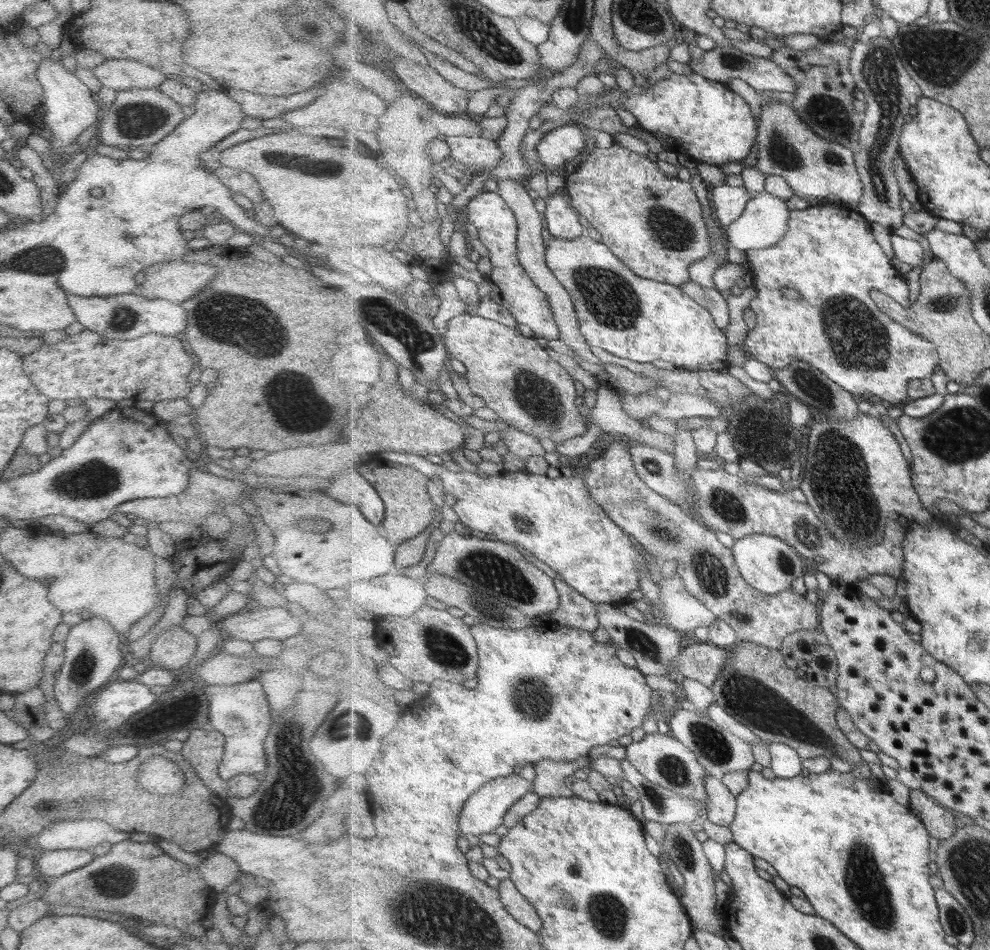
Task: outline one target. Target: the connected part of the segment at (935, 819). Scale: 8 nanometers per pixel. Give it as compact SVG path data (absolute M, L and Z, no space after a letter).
M910 789L910 807L917 813L933 838L934 844L951 839L959 827L958 815L944 807L923 789Z

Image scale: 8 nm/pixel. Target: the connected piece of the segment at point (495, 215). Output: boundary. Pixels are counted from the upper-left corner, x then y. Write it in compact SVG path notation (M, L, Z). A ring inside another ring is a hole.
M488 189L471 198L466 207L468 222L477 228L479 239L489 252L492 264L489 278L499 288L500 298L497 298L497 302L509 308L517 322L533 328L534 336L543 337L547 341L555 340L555 320L551 312L545 308L547 300L541 296L541 289L531 282L531 277L519 260L518 232L520 230L515 212L498 192Z

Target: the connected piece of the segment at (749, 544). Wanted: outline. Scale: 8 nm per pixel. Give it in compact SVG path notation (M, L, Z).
M765 533L743 537L731 548L743 579L761 592L776 595L791 589L795 578L803 577L808 571L808 561L787 541Z

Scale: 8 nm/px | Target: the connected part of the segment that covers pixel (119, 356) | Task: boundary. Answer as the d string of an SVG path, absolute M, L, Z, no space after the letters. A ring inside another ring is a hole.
M89 330L79 331L75 335L65 335L65 339L54 344L43 343L37 350L22 357L22 369L31 384L49 400L59 399L68 403L82 403L87 398L106 398L107 400L139 400L139 404L161 402L167 399L185 399L192 386L187 381L187 374L195 367L190 352L185 352L181 342L175 336L147 334L135 340L109 340Z

